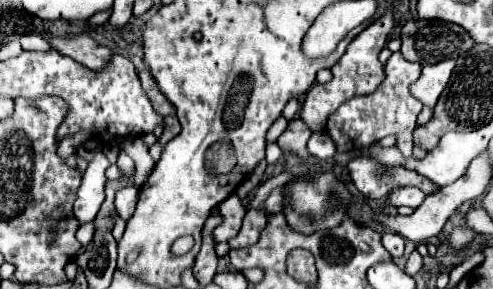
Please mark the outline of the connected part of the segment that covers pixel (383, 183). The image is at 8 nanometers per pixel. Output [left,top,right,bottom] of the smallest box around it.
[347,158,439,200]

